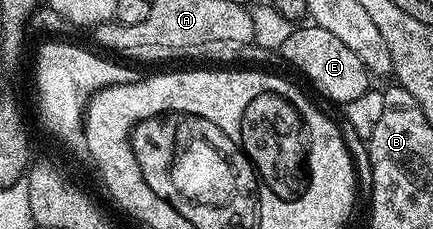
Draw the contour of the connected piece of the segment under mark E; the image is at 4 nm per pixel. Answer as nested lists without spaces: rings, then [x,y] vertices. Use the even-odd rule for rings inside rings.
[[[315,25],[297,26],[278,50],[278,55],[292,67],[297,67],[322,94],[333,99],[337,105],[343,105],[362,97],[370,90],[370,76],[366,65],[358,61],[355,53],[338,37],[333,37],[327,29]]]

